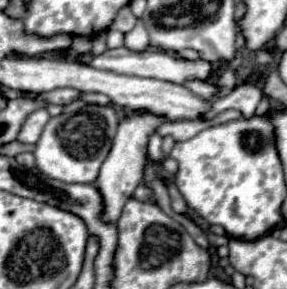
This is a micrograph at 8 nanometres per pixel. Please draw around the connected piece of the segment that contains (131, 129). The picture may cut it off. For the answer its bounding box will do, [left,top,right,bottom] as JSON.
[95,111,165,223]

